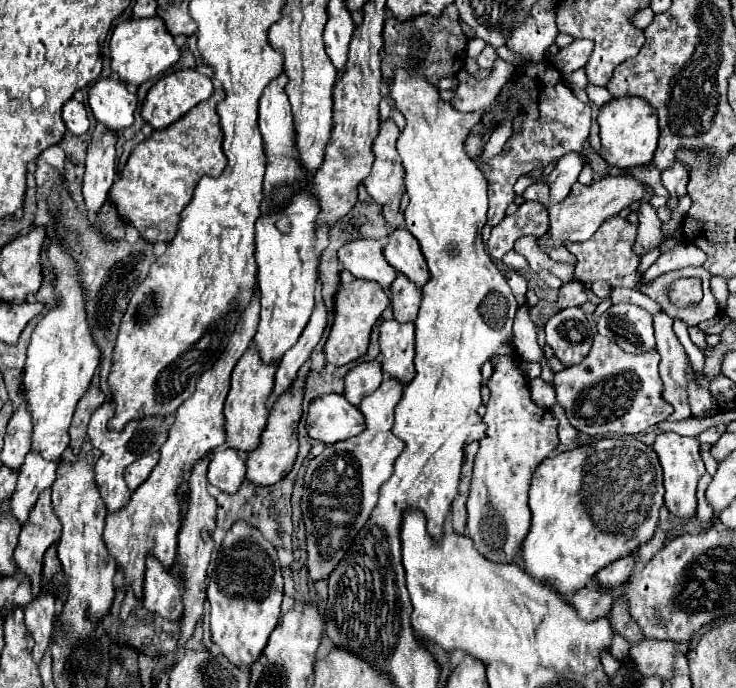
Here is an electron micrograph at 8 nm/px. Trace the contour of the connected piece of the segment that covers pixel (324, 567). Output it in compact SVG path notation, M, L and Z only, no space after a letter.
M385 377L379 389L367 395L359 409L365 415L365 431L347 441L329 445L319 457L309 461L305 471L307 491L303 493L303 521L307 525L307 569L309 579L329 577L337 567L357 531L367 523L381 485L391 477L395 459L405 443L393 435L393 411L403 393L403 385L395 377Z

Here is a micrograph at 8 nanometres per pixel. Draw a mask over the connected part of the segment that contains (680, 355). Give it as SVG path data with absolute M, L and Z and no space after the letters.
M661 309L659 313L653 315L653 325L655 325L655 339L657 347L661 353L661 363L659 371L663 377L663 397L675 407L673 415L669 421L685 421L691 419L691 407L687 399L687 365L689 357L679 343L677 335L673 333L673 319L665 315Z

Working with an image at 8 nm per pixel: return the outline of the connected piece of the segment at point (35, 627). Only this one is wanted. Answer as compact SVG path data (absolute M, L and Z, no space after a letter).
M48 592L25 606L25 625L35 639L35 647L33 647L35 663L41 661L45 649L51 643L56 616L55 603L56 597Z

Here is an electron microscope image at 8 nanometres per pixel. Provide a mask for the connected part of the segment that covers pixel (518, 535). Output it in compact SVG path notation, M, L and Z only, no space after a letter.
M513 337L509 343L513 349L509 355L497 355L491 359L493 375L487 383L491 397L487 403L487 413L483 417L487 431L485 439L479 441L481 447L475 457L471 493L467 499L467 535L471 535L477 551L495 563L521 561L519 545L525 539L531 521L527 505L531 475L537 465L547 459L559 445L559 421L551 409L533 403L529 381L521 371Z

